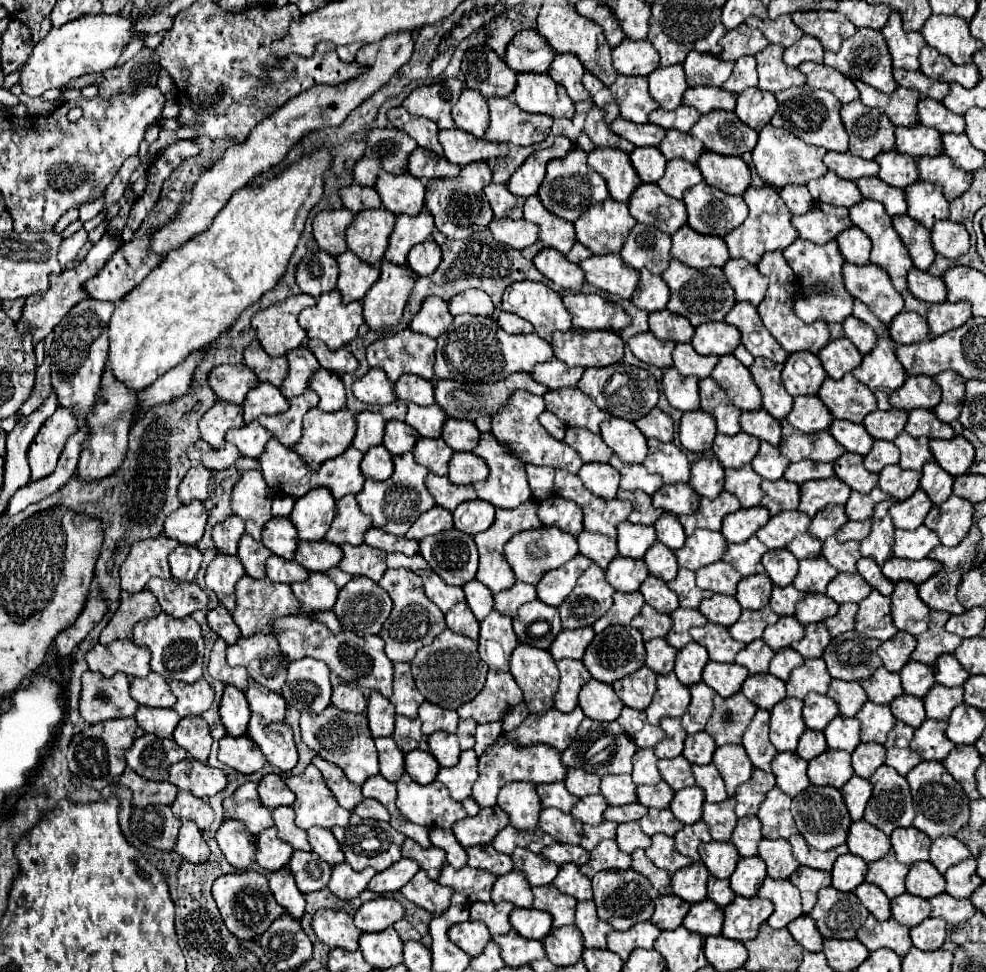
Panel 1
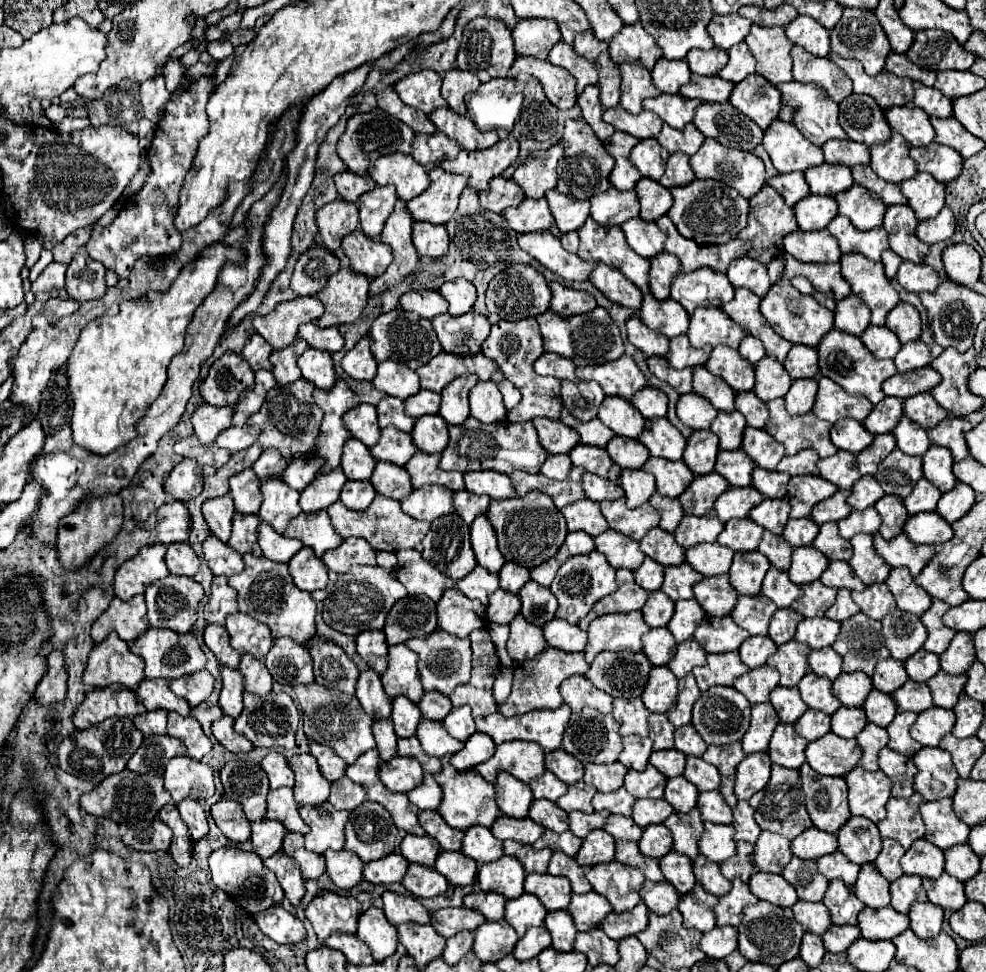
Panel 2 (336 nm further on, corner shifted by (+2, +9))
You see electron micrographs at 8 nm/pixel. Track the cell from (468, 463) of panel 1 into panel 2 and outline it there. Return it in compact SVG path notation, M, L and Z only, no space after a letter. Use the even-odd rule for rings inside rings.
M468 418L464 424L450 426L450 442L442 452L440 468L442 470L496 470L502 474L510 474L514 470L524 470L538 474L540 466L548 458L548 452L538 444L536 428L532 422L496 422L496 424L482 424L476 418Z

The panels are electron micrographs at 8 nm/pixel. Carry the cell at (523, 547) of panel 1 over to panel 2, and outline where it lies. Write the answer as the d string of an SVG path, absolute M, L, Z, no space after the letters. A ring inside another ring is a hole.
M530 492L524 498L512 498L512 500L492 500L488 512L498 536L498 548L502 556L508 562L522 564L530 570L554 558L568 534L562 512L554 506L552 498L542 492Z

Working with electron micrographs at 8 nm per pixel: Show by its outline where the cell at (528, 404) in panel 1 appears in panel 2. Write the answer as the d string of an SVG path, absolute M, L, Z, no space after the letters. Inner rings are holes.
M536 420L536 430L548 454L570 454L580 444L580 436L558 420Z

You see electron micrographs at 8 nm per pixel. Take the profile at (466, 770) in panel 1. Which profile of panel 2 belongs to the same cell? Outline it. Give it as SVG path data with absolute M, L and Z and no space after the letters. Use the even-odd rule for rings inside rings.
M472 734L466 742L464 742L464 748L460 752L456 752L452 758L450 758L450 764L456 768L456 770L468 770L468 768L474 768L478 764L482 764L484 760L488 760L492 754L494 754L494 742L490 736L486 734Z

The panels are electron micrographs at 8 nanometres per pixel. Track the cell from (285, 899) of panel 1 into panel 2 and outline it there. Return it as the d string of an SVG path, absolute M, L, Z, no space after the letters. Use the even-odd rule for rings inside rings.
M280 850L274 856L266 858L264 860L264 866L276 874L276 878L278 878L278 882L280 882L286 898L290 900L290 904L292 906L298 906L300 900L302 900L302 896L306 894L304 880L300 876L298 864Z

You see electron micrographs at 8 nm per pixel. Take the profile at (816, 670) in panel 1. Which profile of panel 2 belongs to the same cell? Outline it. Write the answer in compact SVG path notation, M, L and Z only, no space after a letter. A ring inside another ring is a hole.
M832 648L812 650L808 656L810 670L818 676L826 676L828 680L836 680L836 676L842 672L840 664L842 664L842 656L836 654Z

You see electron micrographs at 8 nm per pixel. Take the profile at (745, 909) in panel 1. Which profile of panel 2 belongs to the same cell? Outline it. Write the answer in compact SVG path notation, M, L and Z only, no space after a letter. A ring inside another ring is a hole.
M732 880L732 890L726 896L718 898L718 904L714 906L716 924L718 926L740 926L742 910L750 904L756 904L758 898L750 892L750 886L742 880Z

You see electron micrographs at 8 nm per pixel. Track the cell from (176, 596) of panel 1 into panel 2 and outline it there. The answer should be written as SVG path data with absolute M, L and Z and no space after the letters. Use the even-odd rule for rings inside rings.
M166 576L146 588L148 620L154 628L172 628L174 632L190 632L196 622L196 608L204 598L204 590L194 578Z

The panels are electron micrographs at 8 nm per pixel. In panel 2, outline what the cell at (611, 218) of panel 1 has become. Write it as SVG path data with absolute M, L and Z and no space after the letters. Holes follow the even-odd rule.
M610 188L590 198L590 216L602 226L620 226L630 218L636 218L640 204L634 190L622 192Z

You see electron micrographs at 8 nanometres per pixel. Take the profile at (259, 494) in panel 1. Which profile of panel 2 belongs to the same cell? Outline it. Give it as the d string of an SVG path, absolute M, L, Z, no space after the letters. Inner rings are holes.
M252 468L240 474L234 474L230 478L230 496L238 512L258 514L262 504L262 494L260 494L260 480L258 476L254 476Z

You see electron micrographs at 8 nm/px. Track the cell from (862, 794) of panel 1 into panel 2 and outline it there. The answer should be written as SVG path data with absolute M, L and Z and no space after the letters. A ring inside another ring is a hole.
M862 768L850 770L844 780L848 784L850 812L856 816L866 816L872 822L880 822L886 816L892 780L882 770L866 772Z

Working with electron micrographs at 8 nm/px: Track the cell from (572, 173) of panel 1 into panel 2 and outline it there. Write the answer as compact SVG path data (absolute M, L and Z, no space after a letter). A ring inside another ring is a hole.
M582 118L568 120L562 136L562 146L564 146L564 158L558 162L558 186L556 186L558 192L568 194L576 200L590 200L594 194L606 192L612 186L608 176L614 168L614 158L606 152L604 144L596 138L590 124L586 124Z

